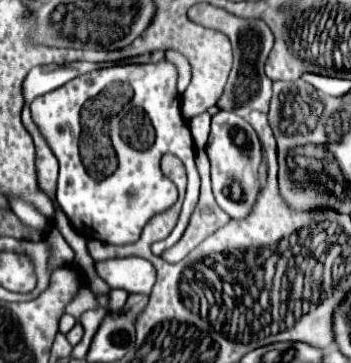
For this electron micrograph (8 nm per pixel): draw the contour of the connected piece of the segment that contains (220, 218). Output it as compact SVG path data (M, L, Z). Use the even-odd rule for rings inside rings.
M204 149L195 150L195 162L198 172L202 172L201 185L202 194L200 194L200 202L196 206L196 212L192 214L192 220L184 232L184 236L180 238L180 244L172 246L168 252L164 252L164 260L168 262L180 262L184 256L188 256L206 236L210 236L212 232L216 232L218 228L222 228L224 224L228 224L230 216L224 214L210 190L210 163Z

